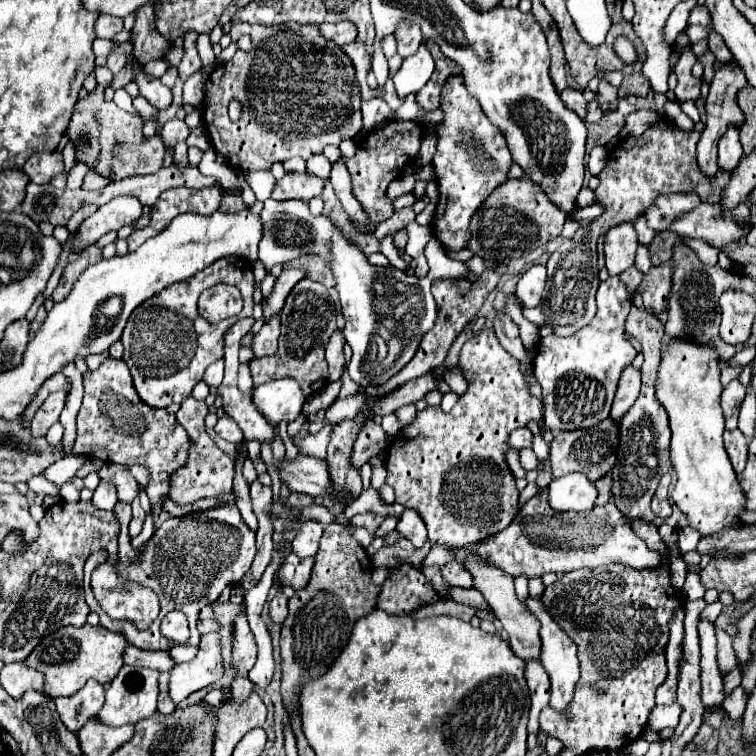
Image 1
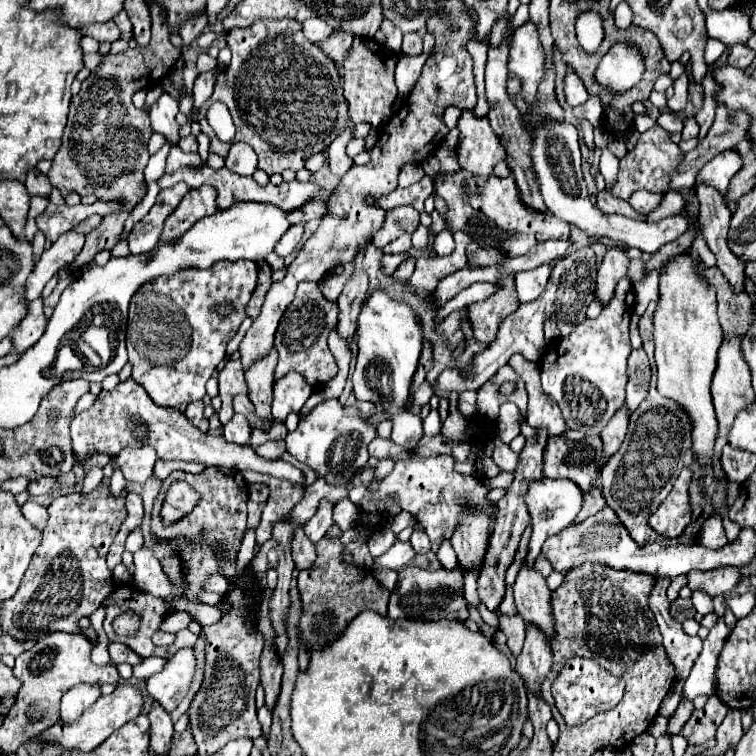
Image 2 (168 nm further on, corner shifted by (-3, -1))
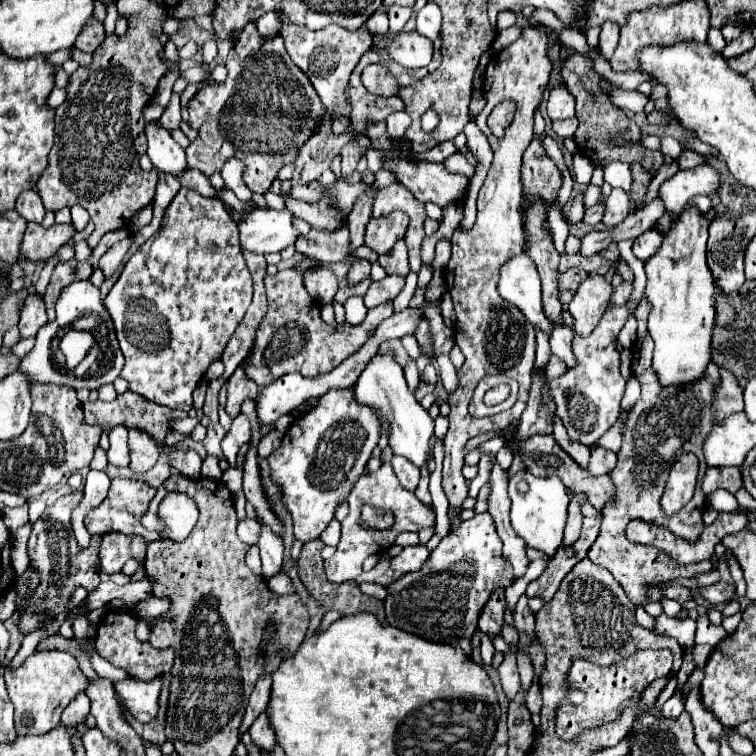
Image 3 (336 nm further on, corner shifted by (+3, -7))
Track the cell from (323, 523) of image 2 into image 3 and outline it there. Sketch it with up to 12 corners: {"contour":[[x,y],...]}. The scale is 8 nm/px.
{"contour":[[353,386],[267,460],[297,540],[319,538],[379,442]]}

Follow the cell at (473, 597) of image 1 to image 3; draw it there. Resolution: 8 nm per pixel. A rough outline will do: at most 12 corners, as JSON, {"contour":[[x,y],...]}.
{"contour":[[509,644],[499,676],[509,700],[519,690],[517,646]]}

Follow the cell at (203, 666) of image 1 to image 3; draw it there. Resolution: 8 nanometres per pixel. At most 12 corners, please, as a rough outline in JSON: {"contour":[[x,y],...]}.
{"contour":[[163,676],[115,684],[143,724],[157,718]]}

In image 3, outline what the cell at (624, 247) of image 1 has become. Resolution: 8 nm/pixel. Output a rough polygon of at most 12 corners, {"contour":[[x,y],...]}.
{"contour":[[589,274],[567,306],[575,332],[589,334],[613,294],[603,274]]}

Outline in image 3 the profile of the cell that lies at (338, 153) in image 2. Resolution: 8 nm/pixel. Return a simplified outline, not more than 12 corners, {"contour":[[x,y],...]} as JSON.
{"contour":[[283,14],[291,60],[331,112],[331,134],[349,128],[347,84],[367,28],[311,32]]}

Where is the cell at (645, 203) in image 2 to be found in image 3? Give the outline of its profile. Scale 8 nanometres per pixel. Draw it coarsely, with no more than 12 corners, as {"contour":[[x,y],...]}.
{"contour":[[615,188],[607,200],[603,224],[617,226],[629,214],[629,196]]}

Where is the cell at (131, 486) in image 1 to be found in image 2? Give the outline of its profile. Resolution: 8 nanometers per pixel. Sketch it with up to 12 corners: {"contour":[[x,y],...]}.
{"contour":[[125,448],[115,468],[143,484],[153,474],[153,448]]}

